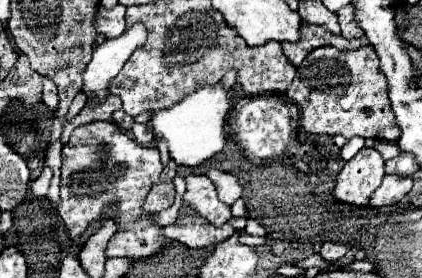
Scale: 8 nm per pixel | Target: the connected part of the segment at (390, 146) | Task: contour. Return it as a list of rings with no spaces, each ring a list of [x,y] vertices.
[[[376,140],[376,142],[374,142],[374,148],[382,154],[382,158],[384,158],[384,160],[390,160],[390,158],[394,158],[396,154],[400,154],[400,148],[398,148],[398,144],[396,144],[396,142]]]

